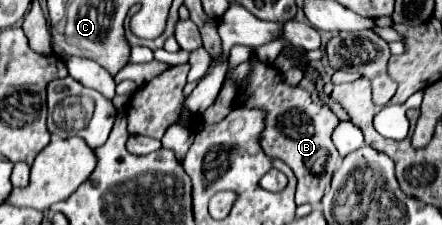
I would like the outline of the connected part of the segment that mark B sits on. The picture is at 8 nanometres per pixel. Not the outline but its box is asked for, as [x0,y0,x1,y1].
[242,52,338,204]

